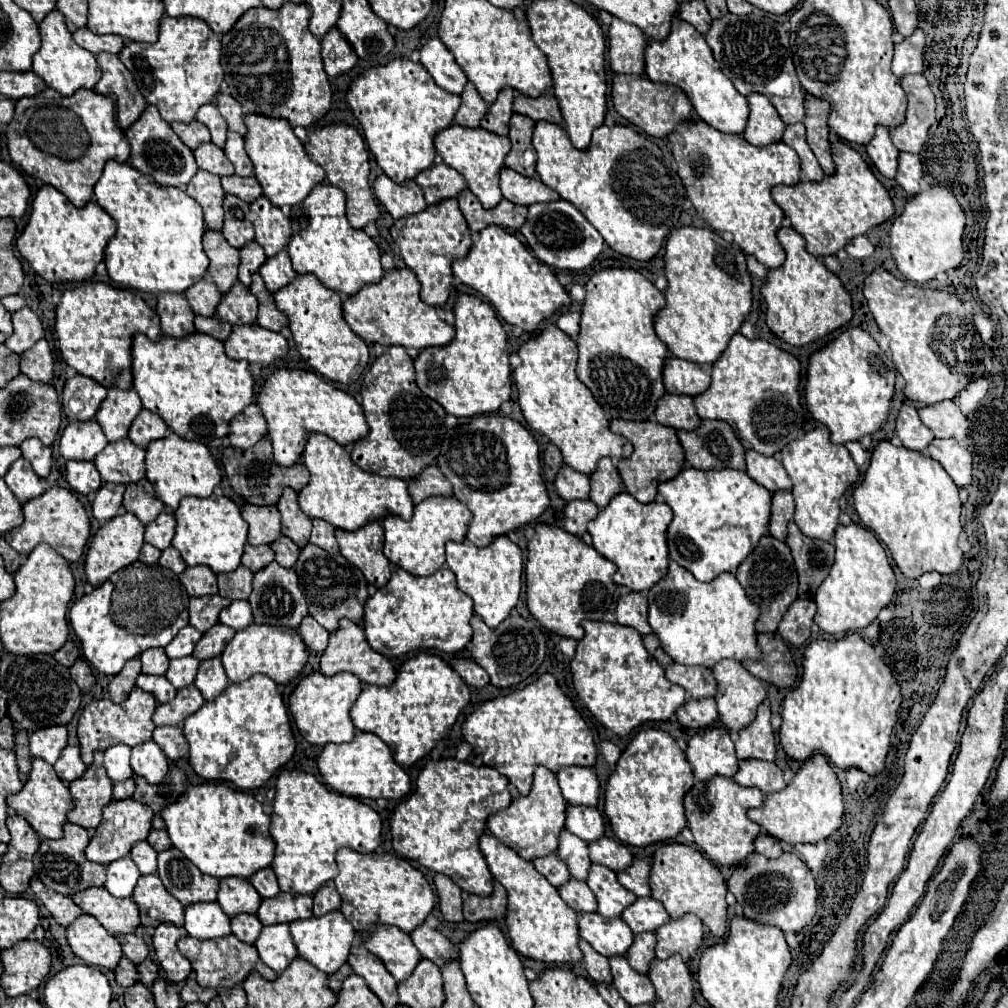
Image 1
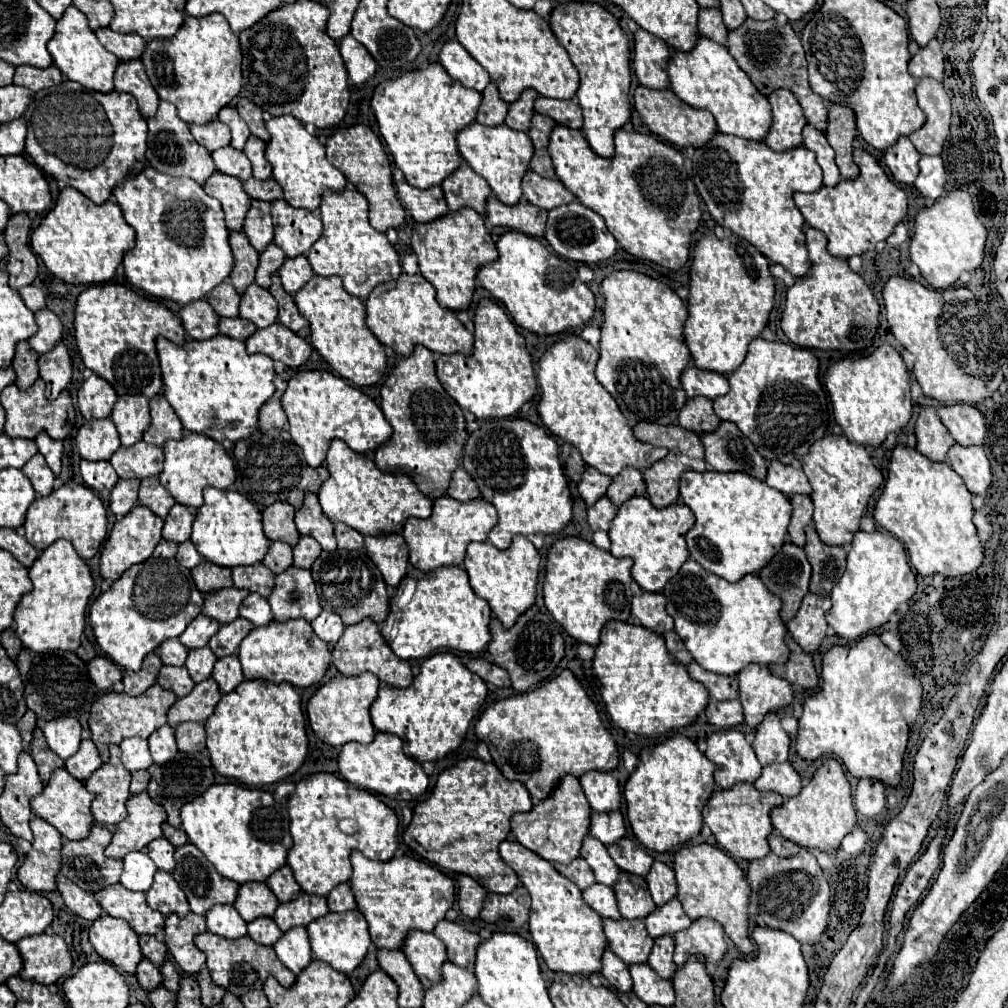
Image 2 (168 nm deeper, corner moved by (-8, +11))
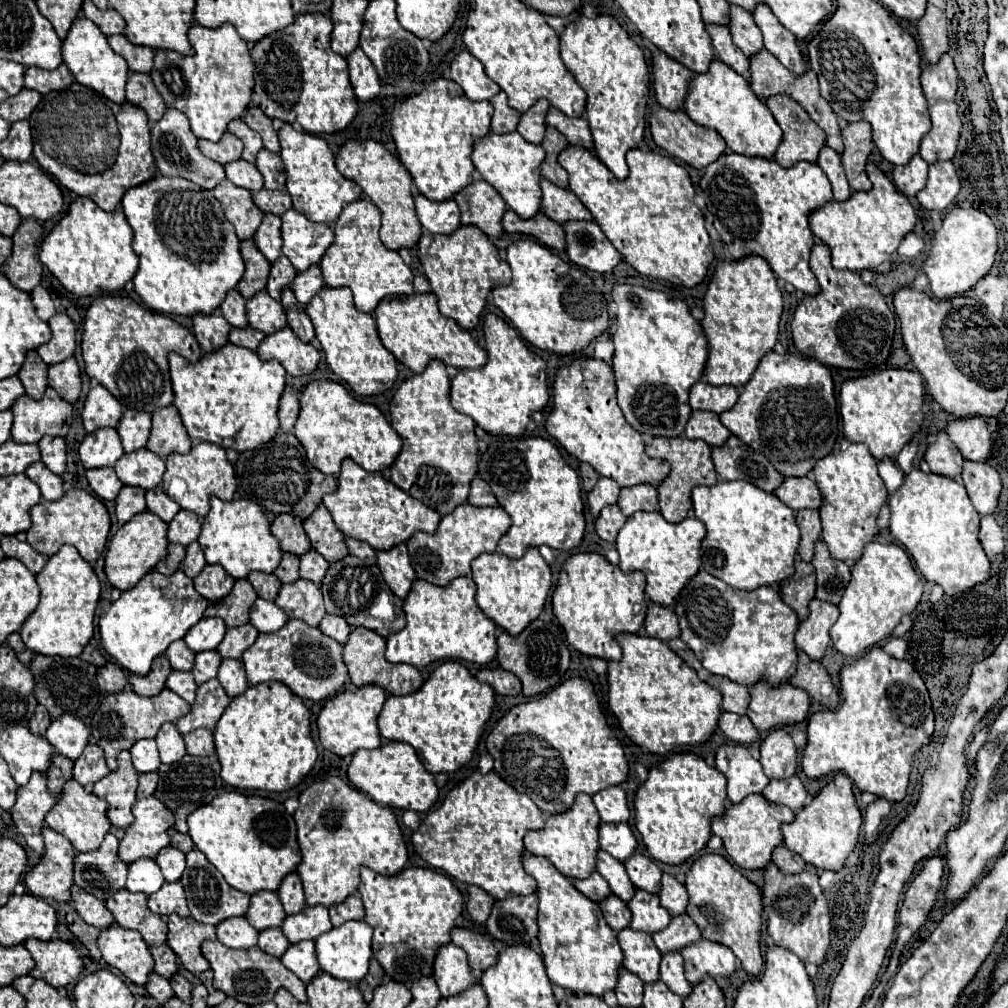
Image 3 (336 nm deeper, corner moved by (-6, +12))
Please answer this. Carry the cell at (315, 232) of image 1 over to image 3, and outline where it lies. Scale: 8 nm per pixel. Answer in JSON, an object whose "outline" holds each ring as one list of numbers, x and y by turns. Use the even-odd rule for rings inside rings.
{"outline":[[367,197,345,205,333,225,335,241,319,261,325,283,329,287,349,287,353,291,355,307,363,313,373,313,385,295,411,295,415,291,411,269,397,251,391,251,381,243,379,227,381,213]]}

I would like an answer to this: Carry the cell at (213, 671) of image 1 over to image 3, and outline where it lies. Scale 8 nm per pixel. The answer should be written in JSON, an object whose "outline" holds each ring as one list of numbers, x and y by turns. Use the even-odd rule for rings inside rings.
{"outline":[[223,659,221,665,219,665,217,679,219,679,219,683,223,685,223,689,227,691,229,697,241,695,249,687,241,659]]}

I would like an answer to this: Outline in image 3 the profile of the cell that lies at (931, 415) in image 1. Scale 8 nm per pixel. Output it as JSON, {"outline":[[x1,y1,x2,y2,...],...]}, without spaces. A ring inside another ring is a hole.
{"outline":[[975,415,949,421,945,431,965,459,987,461,991,453,991,435,983,417]]}

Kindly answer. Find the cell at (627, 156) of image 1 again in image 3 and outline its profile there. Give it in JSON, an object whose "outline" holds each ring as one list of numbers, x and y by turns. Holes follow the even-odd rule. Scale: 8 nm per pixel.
{"outline":[[569,145,559,153,559,165,569,173,569,189,581,199,607,239,623,259,643,275,695,287,713,261,703,213,693,199,693,185,683,165,657,151,629,149,629,177,617,179,593,151]]}

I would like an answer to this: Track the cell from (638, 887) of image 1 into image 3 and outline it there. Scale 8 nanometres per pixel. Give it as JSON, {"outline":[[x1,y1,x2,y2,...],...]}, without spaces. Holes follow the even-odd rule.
{"outline":[[663,873,661,877,661,889,659,889,659,899,661,899,661,905,667,909,667,913,673,917,673,915,679,915,685,911,687,907,687,891,685,891,685,885,681,885,675,877]]}

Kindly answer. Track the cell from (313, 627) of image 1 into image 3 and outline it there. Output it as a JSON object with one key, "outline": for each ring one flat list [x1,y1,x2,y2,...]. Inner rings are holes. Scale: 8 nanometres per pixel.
{"outline":[[329,613,321,619,319,629,321,629,323,635,339,641,341,645,347,641,347,637,349,637,349,633,351,633,351,627,347,625,347,621,345,621,343,617,339,617,339,615,329,615]]}

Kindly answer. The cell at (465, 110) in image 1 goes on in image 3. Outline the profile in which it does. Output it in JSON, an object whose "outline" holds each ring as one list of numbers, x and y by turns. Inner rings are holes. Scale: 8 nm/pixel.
{"outline":[[499,91,491,99,491,105,495,109,493,111,493,117,491,117,491,131,493,133,511,133,511,131,515,131,519,113,513,107,509,107,507,95,503,91]]}

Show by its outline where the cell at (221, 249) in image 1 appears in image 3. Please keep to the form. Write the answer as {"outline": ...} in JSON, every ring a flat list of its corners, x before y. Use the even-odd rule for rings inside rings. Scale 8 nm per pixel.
{"outline":[[253,239,241,241,241,255,243,255,243,261,245,261,245,275,239,281,237,291,245,299,249,299,249,297,253,297,257,291,261,291,265,287,269,261,259,253]]}

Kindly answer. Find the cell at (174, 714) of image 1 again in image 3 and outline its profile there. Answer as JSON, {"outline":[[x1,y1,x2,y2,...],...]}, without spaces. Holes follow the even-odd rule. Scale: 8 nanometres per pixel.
{"outline":[[211,679,197,687,197,697,195,697,195,703,191,705,191,711,179,717,175,725,181,733,189,733,199,727,213,729,219,715,225,711,227,703,229,703,229,697,223,691,221,683,217,679]]}

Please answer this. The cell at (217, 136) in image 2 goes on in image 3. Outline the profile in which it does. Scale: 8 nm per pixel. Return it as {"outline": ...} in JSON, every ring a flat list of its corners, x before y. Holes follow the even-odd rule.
{"outline":[[225,133,219,141,207,141,207,139,199,139,199,149,203,155,207,155,209,159,225,165,229,161,235,161,241,157,241,141,233,135,233,133]]}

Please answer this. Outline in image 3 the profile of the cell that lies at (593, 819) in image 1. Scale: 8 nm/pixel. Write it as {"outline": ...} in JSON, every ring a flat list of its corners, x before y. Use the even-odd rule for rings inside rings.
{"outline":[[601,823,599,843,603,851,611,853,619,861,627,859,627,855,631,855,631,851,635,851,637,847,637,839,627,823]]}

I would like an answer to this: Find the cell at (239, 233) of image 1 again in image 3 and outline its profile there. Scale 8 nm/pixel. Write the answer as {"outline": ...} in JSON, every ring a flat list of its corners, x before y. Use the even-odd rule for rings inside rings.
{"outline":[[265,213,259,229,253,235,257,249,269,259,275,261,281,255,281,235,279,235,279,217]]}

